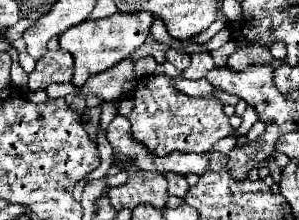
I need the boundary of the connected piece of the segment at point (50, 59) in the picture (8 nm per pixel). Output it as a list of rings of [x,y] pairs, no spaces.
[[[58,49],[58,51],[48,51],[38,63],[36,69],[30,73],[28,87],[32,91],[46,89],[52,83],[68,83],[72,81],[72,71],[74,71],[74,59],[70,53]]]

